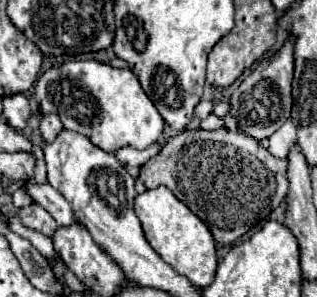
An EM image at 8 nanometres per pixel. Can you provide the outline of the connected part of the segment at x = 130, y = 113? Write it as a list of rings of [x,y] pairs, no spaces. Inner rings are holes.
[[[95,60],[53,66],[39,76],[35,84],[35,96],[43,114],[55,112],[61,118],[65,130],[87,136],[95,146],[109,154],[115,154],[125,146],[145,150],[157,142],[165,128],[161,114],[147,98],[131,70],[115,70]]]

